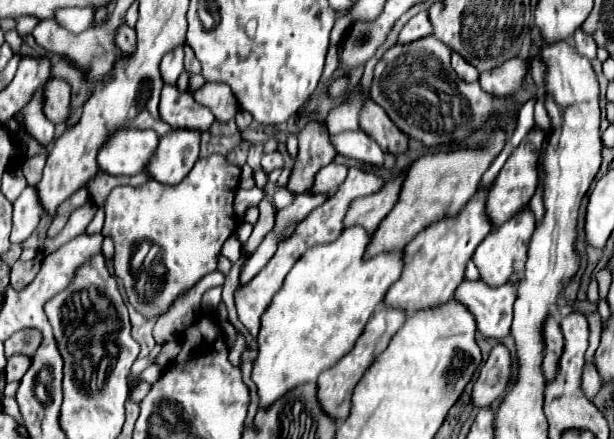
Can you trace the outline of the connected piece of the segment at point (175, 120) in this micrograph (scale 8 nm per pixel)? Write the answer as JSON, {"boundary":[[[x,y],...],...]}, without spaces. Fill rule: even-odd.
{"boundary":[[[163,85],[159,115],[173,129],[207,131],[215,121],[213,113],[207,107],[197,103],[191,93],[181,93],[177,85]]]}

